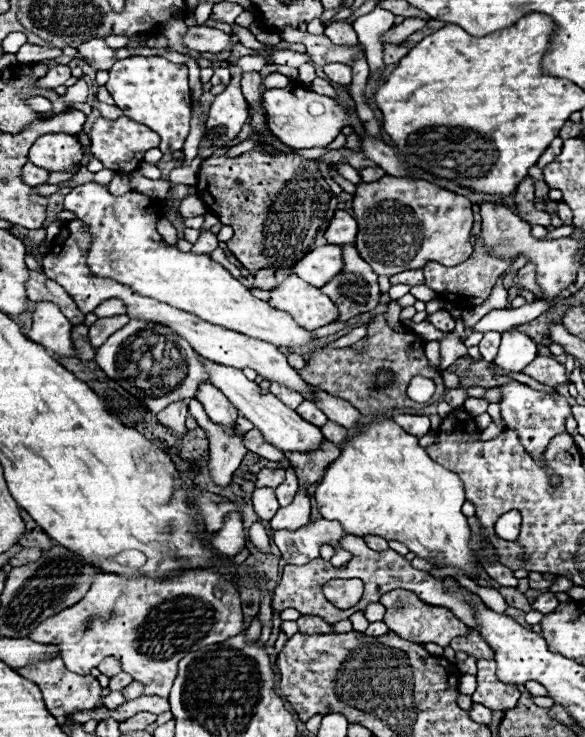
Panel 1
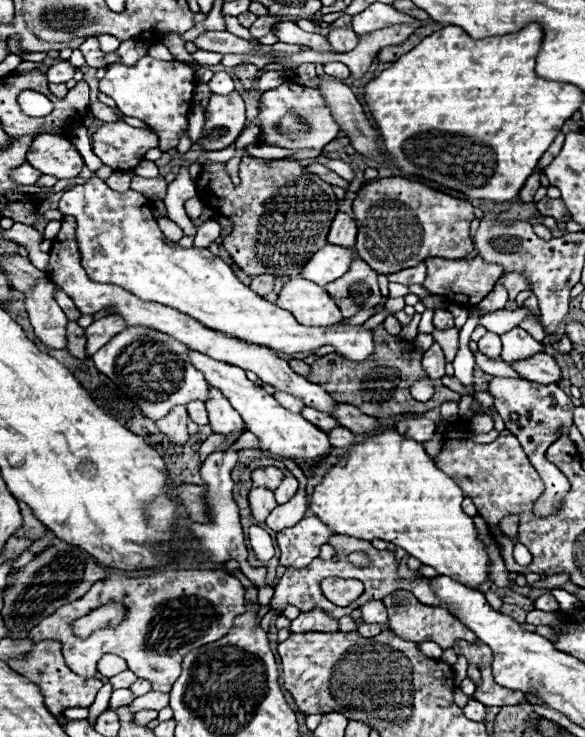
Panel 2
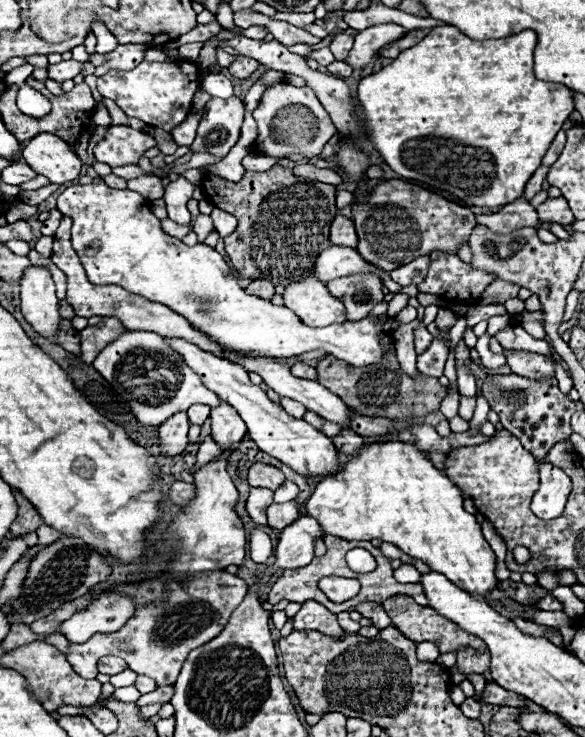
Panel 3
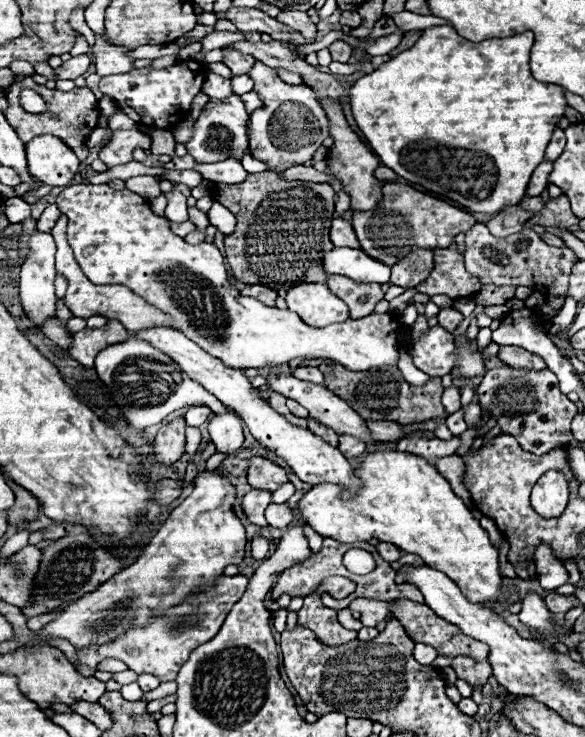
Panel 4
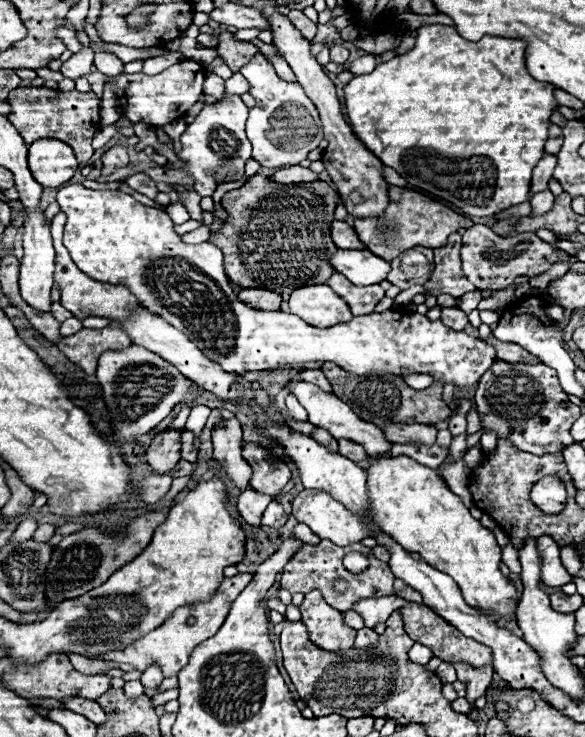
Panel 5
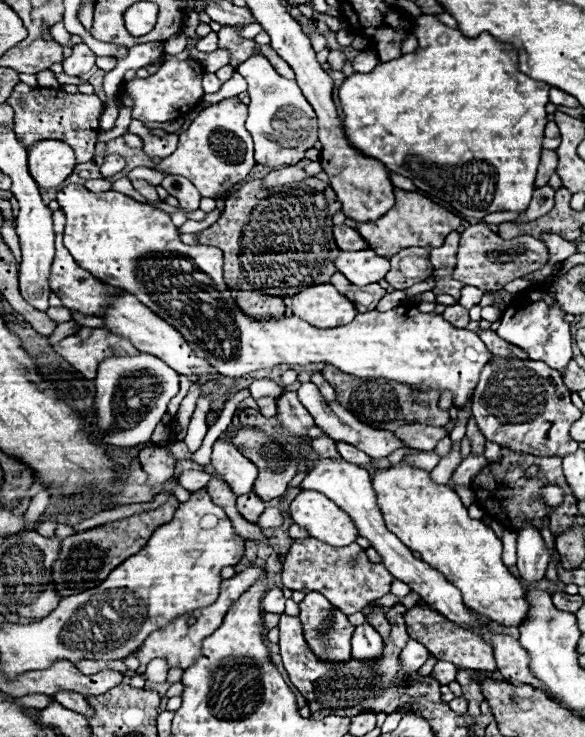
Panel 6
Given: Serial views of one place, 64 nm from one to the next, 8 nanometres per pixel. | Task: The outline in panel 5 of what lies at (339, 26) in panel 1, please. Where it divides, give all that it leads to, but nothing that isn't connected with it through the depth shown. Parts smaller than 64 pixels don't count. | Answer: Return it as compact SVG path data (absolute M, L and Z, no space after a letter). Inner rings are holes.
M334 44L330 46L330 60L336 64L346 64L348 60L348 50L342 44Z

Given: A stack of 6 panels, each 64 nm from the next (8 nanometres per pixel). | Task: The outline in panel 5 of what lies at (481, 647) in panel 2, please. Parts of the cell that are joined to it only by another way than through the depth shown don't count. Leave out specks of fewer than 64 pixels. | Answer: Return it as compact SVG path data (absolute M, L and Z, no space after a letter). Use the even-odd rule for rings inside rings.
M454 662L454 668L458 672L458 680L466 684L466 698L470 700L470 704L474 704L474 700L478 696L484 696L486 688L490 686L492 680L492 666L486 668L472 668L470 664L462 664L462 662Z

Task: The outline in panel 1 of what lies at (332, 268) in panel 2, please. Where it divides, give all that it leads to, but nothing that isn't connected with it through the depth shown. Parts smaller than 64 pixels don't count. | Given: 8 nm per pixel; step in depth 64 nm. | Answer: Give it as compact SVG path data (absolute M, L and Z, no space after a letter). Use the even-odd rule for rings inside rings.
M326 244L322 248L314 248L310 256L304 256L294 264L292 272L306 280L308 284L314 284L322 288L330 278L334 278L342 270L342 248L334 244Z

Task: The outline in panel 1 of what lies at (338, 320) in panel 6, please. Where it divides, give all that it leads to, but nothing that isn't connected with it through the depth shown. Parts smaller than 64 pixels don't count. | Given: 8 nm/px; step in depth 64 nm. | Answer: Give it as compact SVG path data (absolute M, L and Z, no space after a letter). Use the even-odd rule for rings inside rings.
M288 276L282 284L272 288L268 304L288 312L294 322L306 330L322 328L338 318L334 302L322 294L320 288L306 284L298 276Z

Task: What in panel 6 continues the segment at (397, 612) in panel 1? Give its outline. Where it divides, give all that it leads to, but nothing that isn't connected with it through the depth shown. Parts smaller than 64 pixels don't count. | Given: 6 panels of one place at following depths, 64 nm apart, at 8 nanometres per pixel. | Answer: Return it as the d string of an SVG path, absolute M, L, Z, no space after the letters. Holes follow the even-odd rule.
M414 606L410 610L406 610L404 614L406 618L406 630L410 634L412 640L418 640L420 644L424 644L430 654L438 660L446 660L456 664L458 668L472 668L472 670L496 670L494 664L494 650L490 644L486 644L480 636L474 636L472 632L456 626L454 622L446 620L444 616L440 616L438 612L430 610L428 606Z

